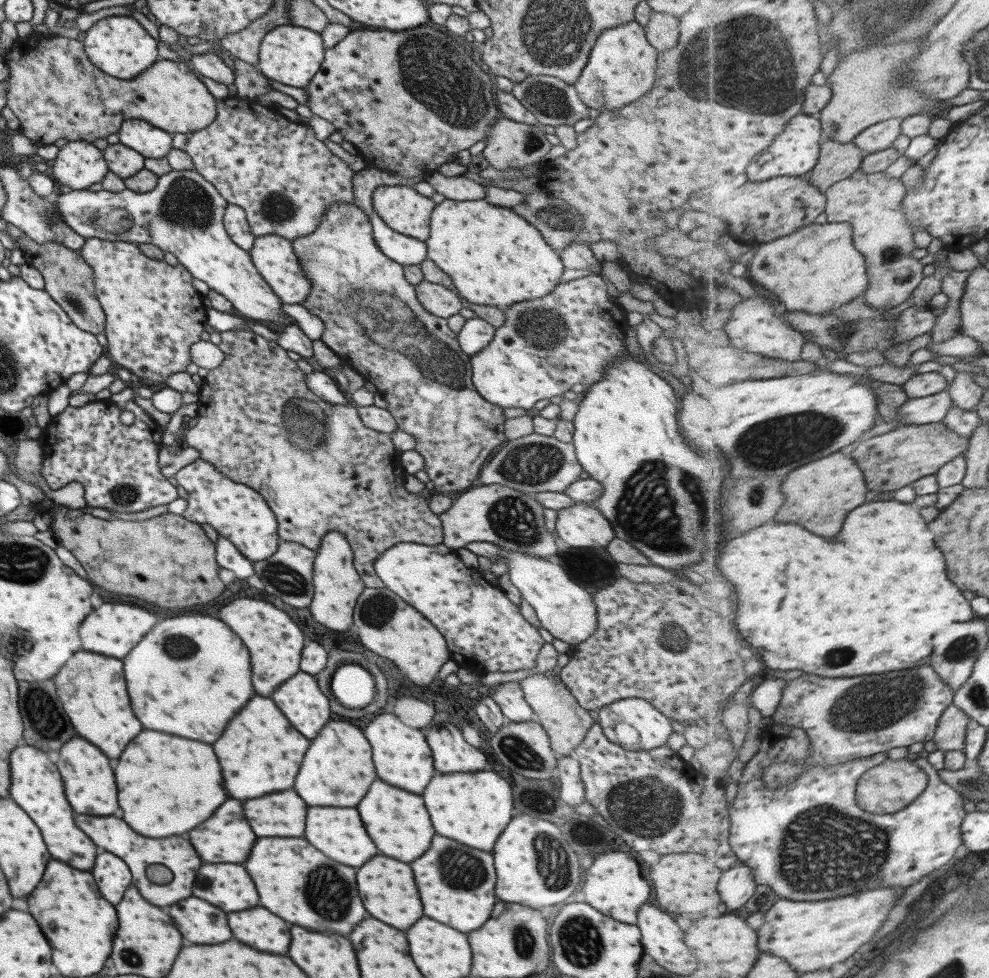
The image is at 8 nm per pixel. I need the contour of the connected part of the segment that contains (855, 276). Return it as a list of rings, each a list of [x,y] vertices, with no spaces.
[[[813,223],[796,230],[793,234],[762,243],[754,252],[754,257],[749,263],[749,271],[757,283],[776,294],[787,310],[792,311],[823,313],[835,310],[859,295],[863,296],[870,287],[866,256],[855,244],[851,223]]]

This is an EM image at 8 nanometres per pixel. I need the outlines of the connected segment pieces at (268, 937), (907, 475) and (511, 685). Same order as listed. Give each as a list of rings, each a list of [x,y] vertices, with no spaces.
[[[249,908],[227,914],[227,926],[239,942],[271,954],[285,954],[289,946],[289,926],[265,908]]]
[[[948,422],[924,425],[903,425],[869,440],[860,441],[852,452],[859,468],[863,469],[870,490],[889,492],[914,484],[920,478],[937,474],[945,464],[965,454],[969,439],[952,431]]]
[[[519,682],[499,683],[495,690],[491,690],[490,696],[509,721],[533,720],[533,711],[525,702]]]

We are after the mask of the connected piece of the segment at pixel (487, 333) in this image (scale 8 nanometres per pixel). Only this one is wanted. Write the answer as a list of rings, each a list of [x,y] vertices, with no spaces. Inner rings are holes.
[[[478,317],[465,320],[460,331],[456,334],[460,349],[467,355],[474,355],[485,348],[494,335],[494,326]]]

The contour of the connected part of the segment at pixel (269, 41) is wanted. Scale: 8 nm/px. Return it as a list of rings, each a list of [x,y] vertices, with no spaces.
[[[281,25],[266,31],[259,44],[258,62],[260,74],[285,86],[304,88],[323,62],[324,49],[320,33],[301,26]]]

